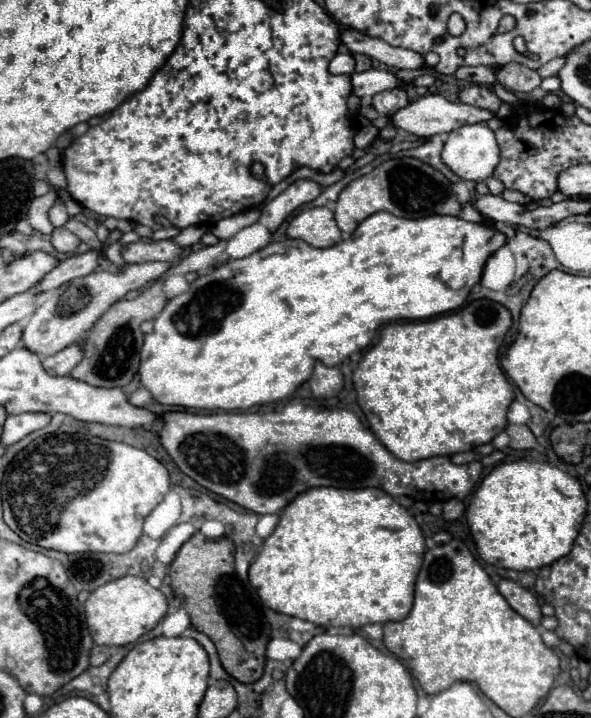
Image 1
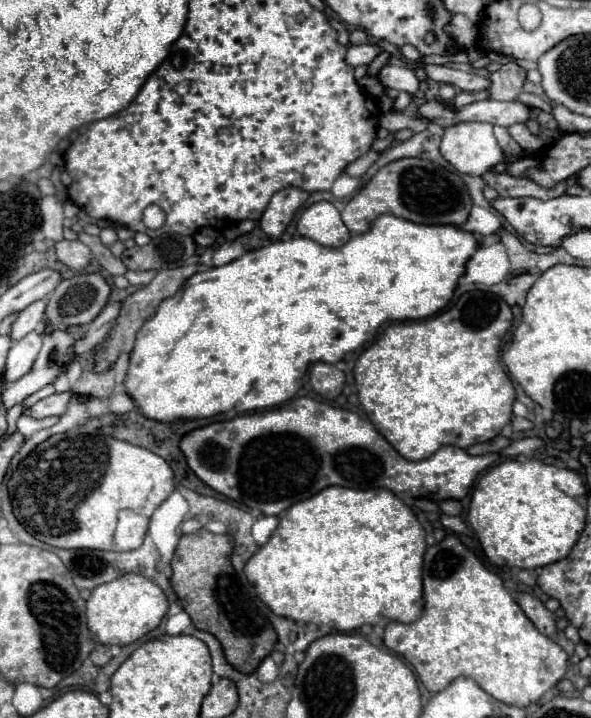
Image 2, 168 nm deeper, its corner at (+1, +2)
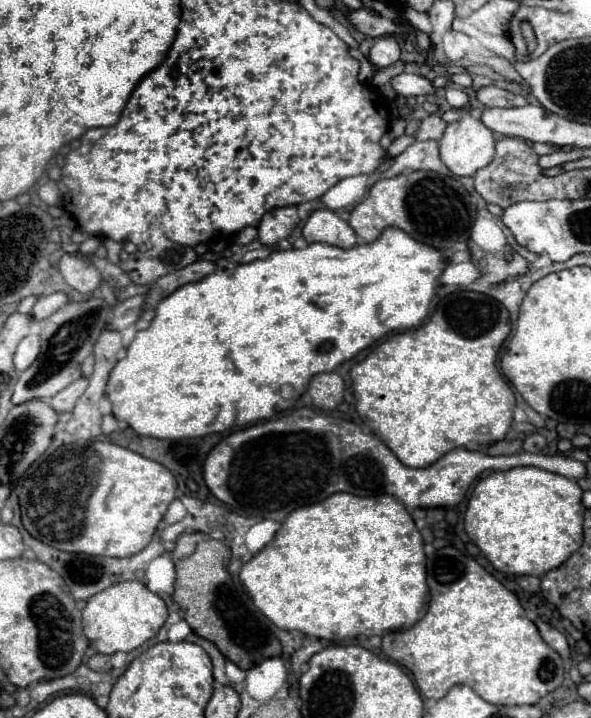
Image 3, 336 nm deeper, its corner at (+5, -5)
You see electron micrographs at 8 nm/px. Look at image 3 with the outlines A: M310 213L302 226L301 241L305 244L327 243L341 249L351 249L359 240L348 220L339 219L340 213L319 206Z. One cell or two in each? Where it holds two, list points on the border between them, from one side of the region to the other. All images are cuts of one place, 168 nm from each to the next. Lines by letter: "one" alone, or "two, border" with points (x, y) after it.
A: one

